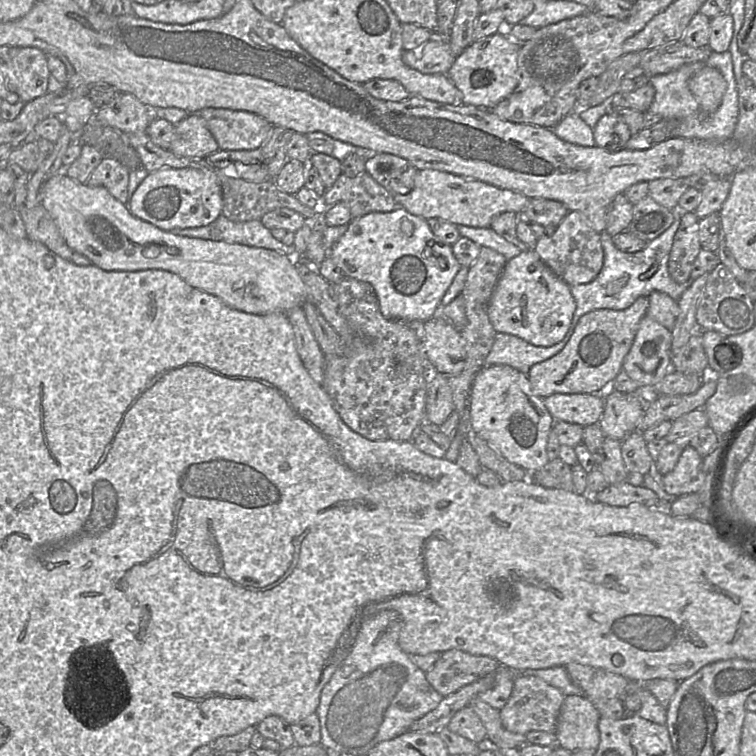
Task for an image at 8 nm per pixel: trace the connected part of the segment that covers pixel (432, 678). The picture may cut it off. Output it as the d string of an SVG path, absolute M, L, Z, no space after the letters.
M451 649L441 653L434 665L426 671L426 678L441 696L446 697L483 676L493 674L498 666L498 661L492 657Z

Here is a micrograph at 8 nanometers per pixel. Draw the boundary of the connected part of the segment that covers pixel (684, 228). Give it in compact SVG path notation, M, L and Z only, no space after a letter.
M694 212L680 214L680 225L675 234L668 260L670 277L678 284L686 283L693 264L702 249L699 241L699 221Z

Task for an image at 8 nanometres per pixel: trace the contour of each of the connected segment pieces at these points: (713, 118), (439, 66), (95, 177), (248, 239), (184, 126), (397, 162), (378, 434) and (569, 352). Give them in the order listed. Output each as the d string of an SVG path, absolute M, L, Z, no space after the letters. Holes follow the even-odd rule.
M729 50L721 53L712 51L705 61L685 64L666 74L655 75L651 77L649 83L655 89L655 96L648 111L661 115L663 119L670 119L675 122L674 136L671 137L711 142L728 142L732 140L739 115L739 107L738 90L734 76L732 56ZM706 66L719 70L726 81L726 91L722 102L719 108L710 114L700 107L689 88L689 79Z
M432 36L413 50L404 50L402 61L424 74L447 74L456 57L447 38Z
M103 157L93 170L88 186L103 186L122 204L128 203L129 169L111 157Z
M220 214L213 221L213 226L221 234L221 241L270 249L288 257L295 256L294 246L285 245L275 239L260 220L234 222Z
M190 114L174 125L169 150L179 157L204 160L219 150L218 144L198 114Z
M369 153L365 158L365 172L393 197L412 190L417 171L408 160L393 154Z
M344 276L333 285L333 301L344 319L347 332L339 336L343 349L337 356L324 356L322 387L330 396L334 409L353 431L369 440L411 441L425 420L429 365L423 351L424 321L401 321L385 318L379 309L373 287L366 282Z
M641 296L624 310L599 309L584 314L560 352L531 366L527 376L533 393L543 399L554 393L603 393L622 370L648 306L648 297Z

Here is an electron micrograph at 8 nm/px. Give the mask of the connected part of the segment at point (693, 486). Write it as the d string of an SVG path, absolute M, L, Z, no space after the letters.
M686 447L675 468L659 479L664 490L677 498L697 493L705 482L703 457L694 448Z

